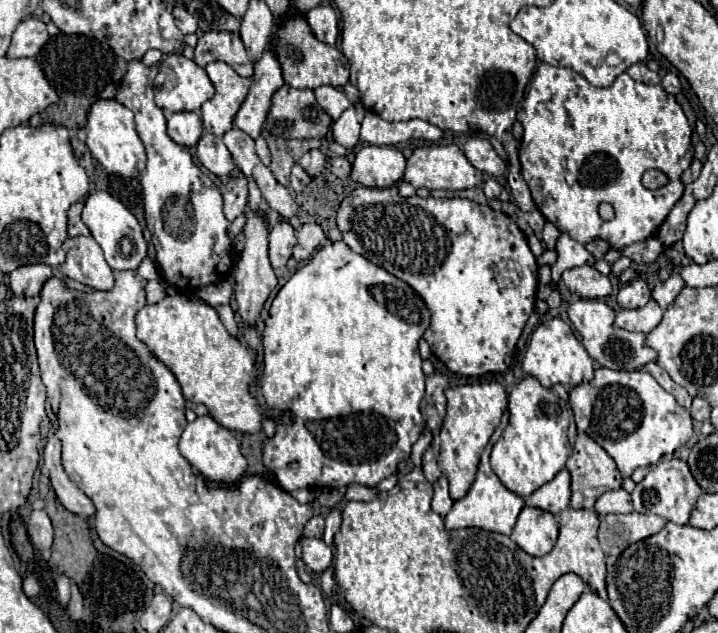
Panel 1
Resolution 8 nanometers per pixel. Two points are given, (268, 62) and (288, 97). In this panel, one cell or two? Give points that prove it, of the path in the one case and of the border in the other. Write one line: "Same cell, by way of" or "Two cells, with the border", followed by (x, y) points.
Two cells, with the border (264, 129), (269, 110), (272, 106), (273, 94), (285, 85)

